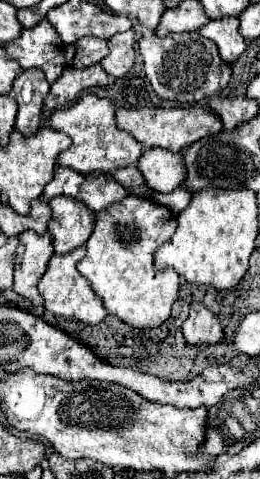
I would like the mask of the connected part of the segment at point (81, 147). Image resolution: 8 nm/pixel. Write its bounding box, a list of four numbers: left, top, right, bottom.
[50,94,142,174]

